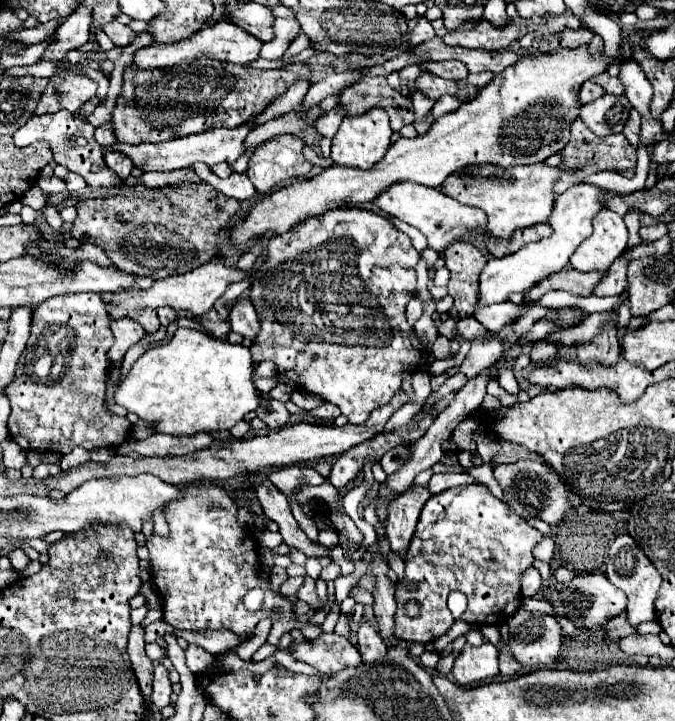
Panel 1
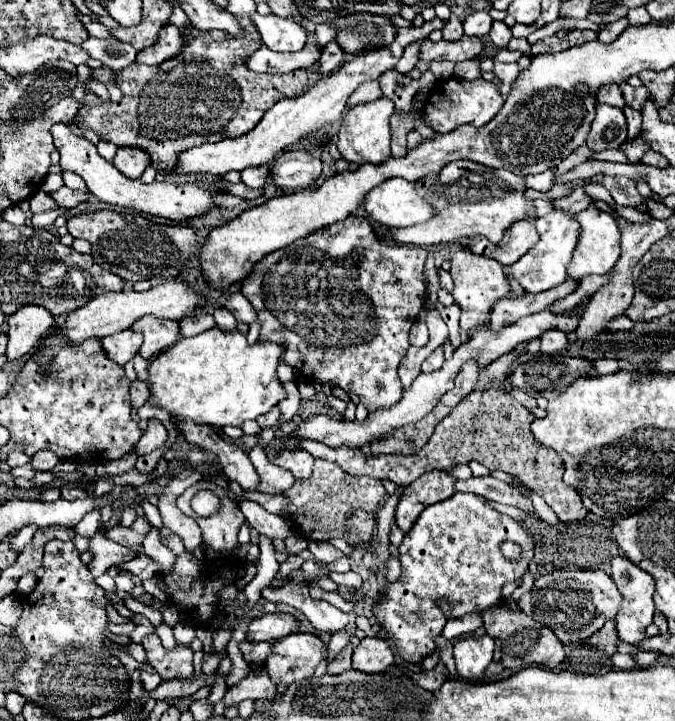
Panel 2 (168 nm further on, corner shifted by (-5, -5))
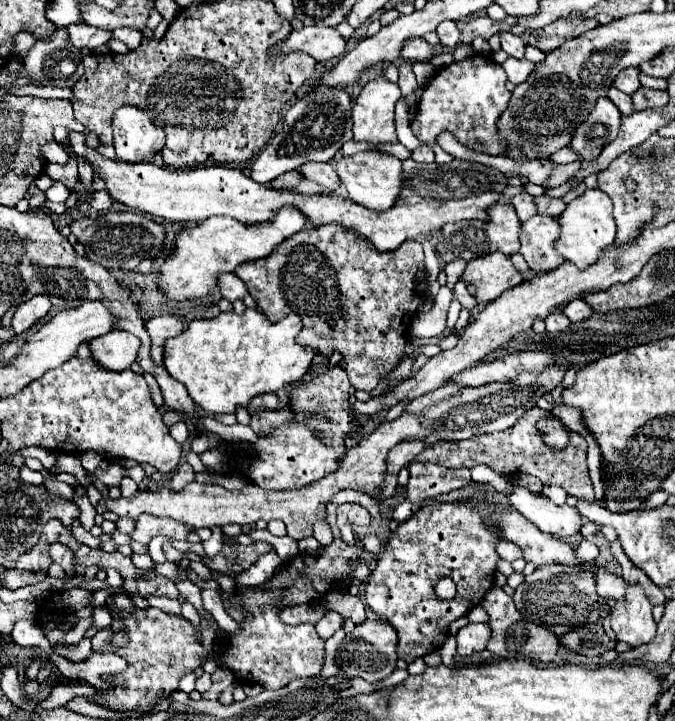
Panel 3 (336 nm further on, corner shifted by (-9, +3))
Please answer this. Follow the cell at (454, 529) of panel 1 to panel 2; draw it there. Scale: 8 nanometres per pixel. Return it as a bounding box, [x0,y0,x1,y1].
[372,492,534,664]

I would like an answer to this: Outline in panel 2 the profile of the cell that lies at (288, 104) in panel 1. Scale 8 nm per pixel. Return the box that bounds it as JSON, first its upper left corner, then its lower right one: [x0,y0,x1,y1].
[318,42,344,76]

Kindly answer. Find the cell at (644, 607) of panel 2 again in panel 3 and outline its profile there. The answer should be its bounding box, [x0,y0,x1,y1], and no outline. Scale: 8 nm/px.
[610,584,656,646]

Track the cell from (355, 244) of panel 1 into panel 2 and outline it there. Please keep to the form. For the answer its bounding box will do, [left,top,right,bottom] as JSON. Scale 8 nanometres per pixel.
[240,214,426,412]

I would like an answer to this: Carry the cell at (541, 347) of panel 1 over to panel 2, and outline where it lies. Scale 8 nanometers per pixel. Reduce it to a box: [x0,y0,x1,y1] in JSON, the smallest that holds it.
[540,330,568,354]

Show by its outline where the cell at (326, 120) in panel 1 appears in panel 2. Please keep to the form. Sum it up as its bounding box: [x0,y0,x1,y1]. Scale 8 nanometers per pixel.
[348,80,382,106]

